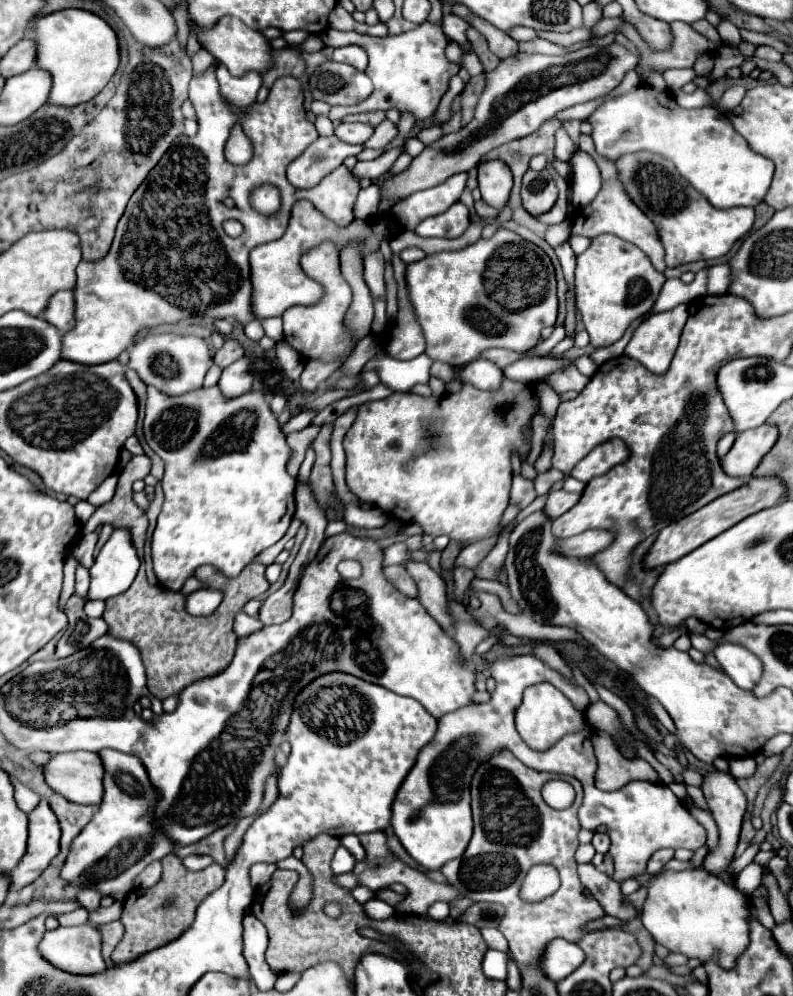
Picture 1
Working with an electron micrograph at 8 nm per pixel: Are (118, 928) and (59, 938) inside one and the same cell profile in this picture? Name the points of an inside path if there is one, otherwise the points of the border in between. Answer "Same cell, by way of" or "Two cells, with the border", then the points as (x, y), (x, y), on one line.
Two cells, with the border (107, 968), (104, 958), (101, 954), (101, 933), (99, 932), (99, 924), (108, 924), (120, 920)

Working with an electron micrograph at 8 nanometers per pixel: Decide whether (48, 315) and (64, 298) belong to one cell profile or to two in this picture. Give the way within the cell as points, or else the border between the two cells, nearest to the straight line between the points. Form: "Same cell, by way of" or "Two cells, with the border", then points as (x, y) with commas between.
Same cell, by way of (55, 300)

